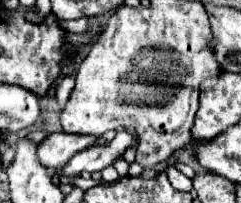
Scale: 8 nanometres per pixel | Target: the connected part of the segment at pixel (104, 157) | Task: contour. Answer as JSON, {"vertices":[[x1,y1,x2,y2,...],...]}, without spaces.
{"vertices":[[119,132,111,144,107,146,99,146,93,144,91,148,85,148,81,152,77,152,67,164,65,168,59,172,59,176,65,178,73,178,79,176,81,172,97,172,103,170,105,166,111,166,119,156,125,154,125,150,135,142,135,136,131,136,129,132]]}

